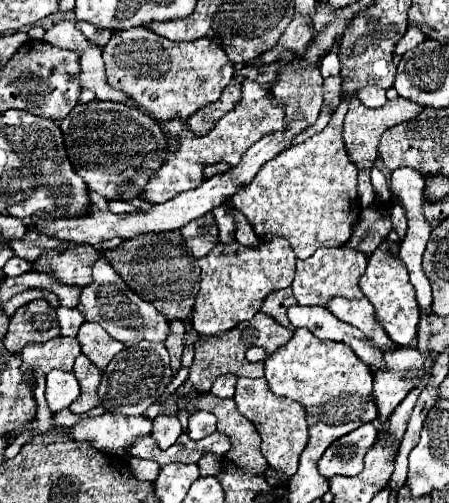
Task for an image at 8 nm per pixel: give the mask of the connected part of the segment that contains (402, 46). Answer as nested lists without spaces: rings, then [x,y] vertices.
[[[408,26],[408,30],[406,30],[404,38],[396,44],[396,52],[394,52],[394,54],[396,54],[396,56],[404,54],[406,50],[414,48],[416,44],[420,44],[424,38],[426,38],[426,34],[420,30],[420,26]]]

